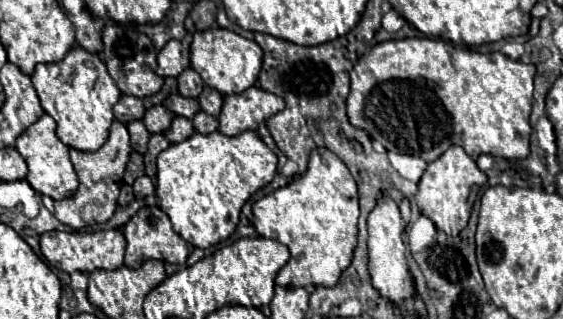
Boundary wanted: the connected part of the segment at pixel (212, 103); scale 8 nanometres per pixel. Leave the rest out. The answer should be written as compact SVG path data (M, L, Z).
M205 87L203 93L199 95L199 105L201 111L205 111L207 115L217 117L221 113L221 105L223 105L223 95L211 87Z

